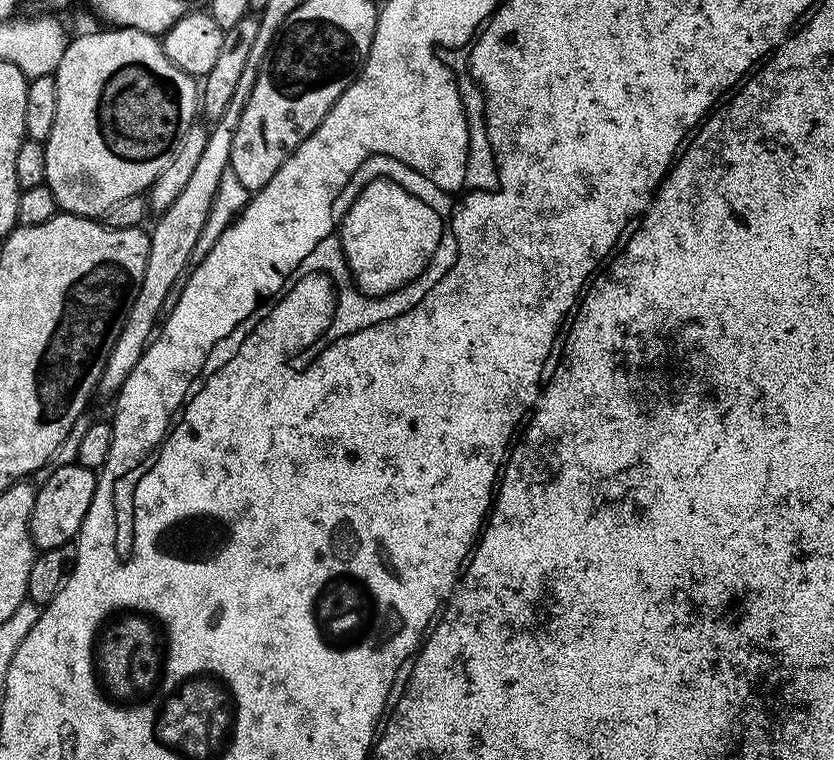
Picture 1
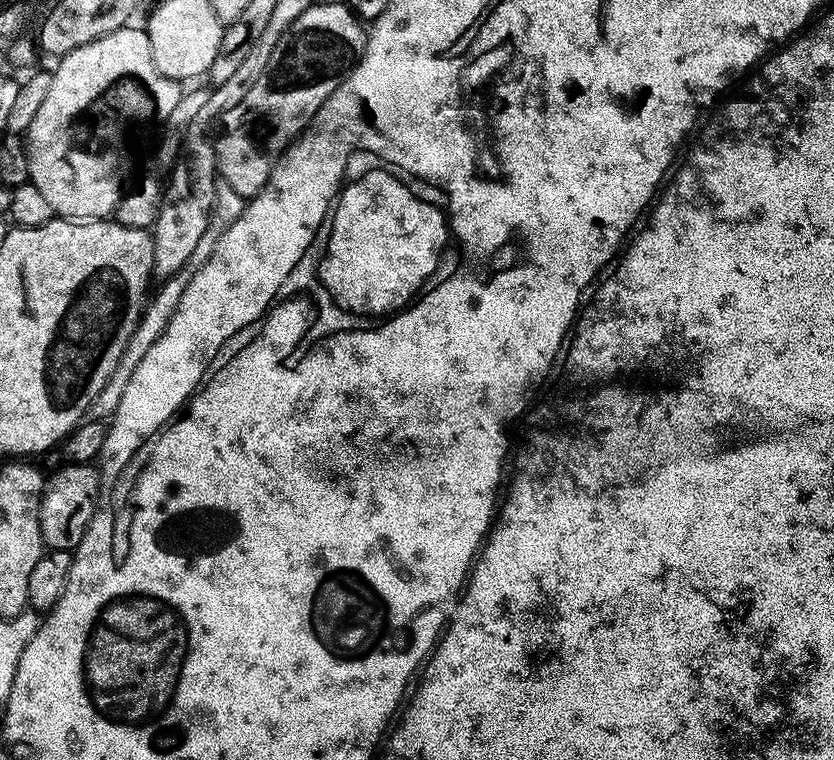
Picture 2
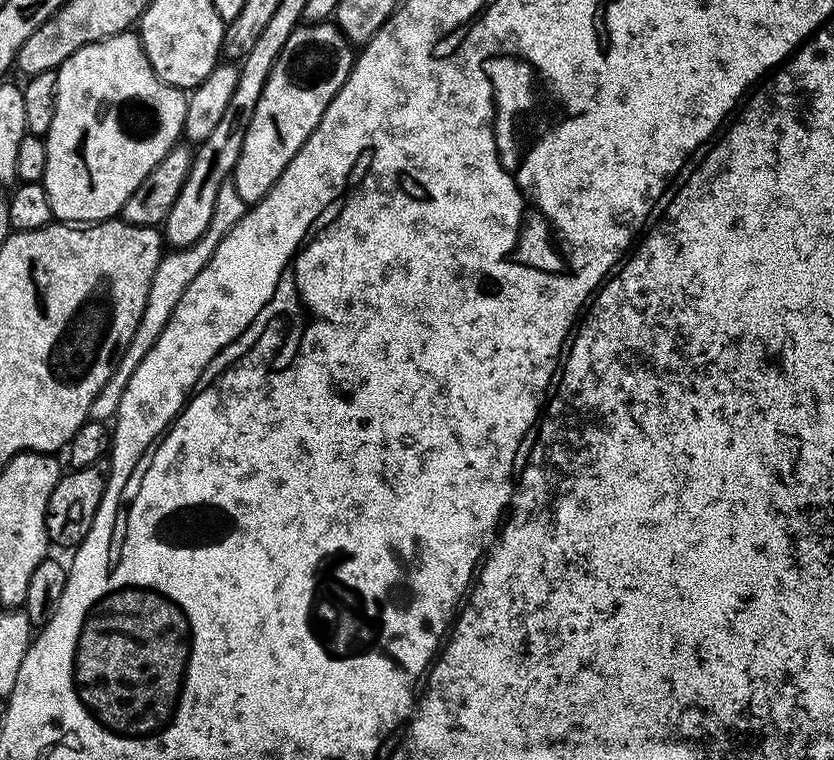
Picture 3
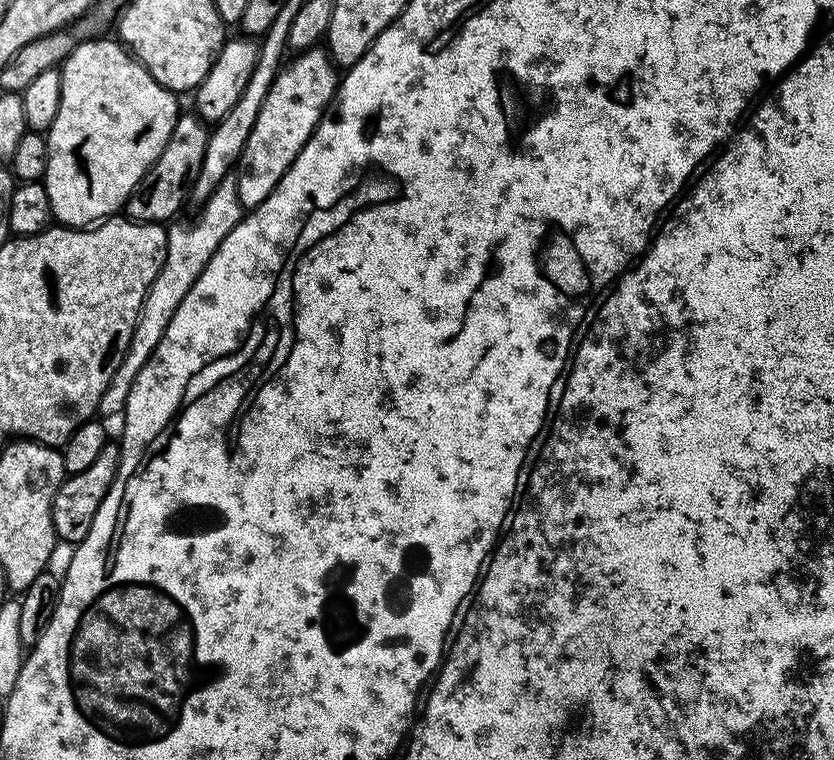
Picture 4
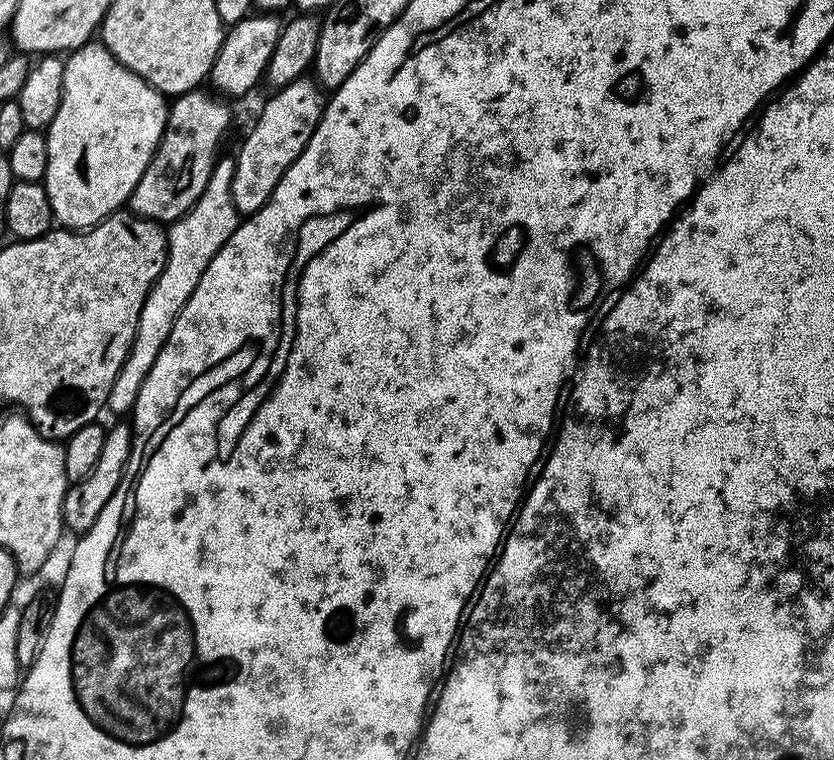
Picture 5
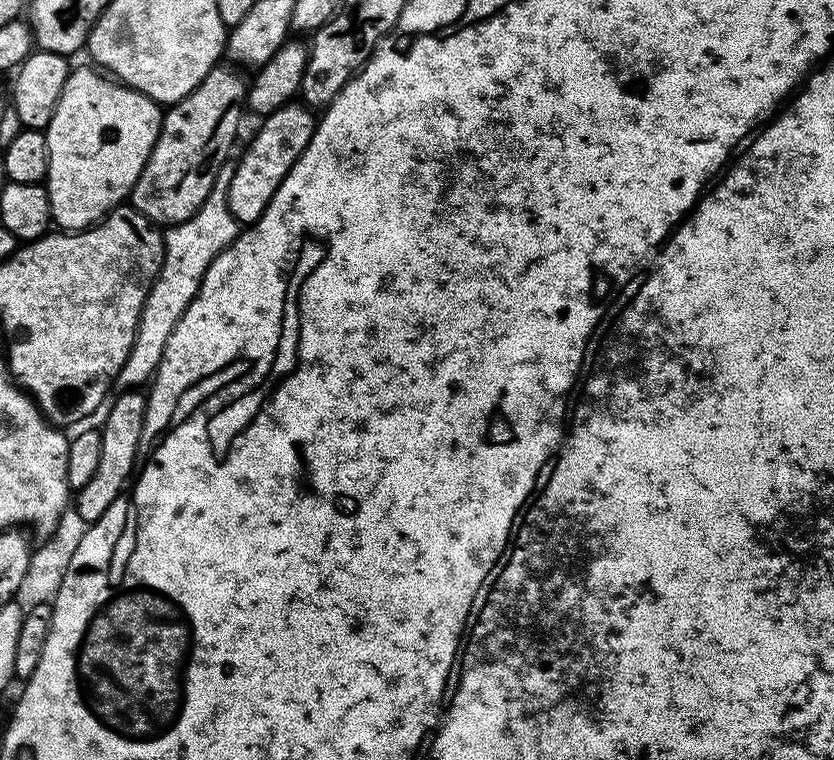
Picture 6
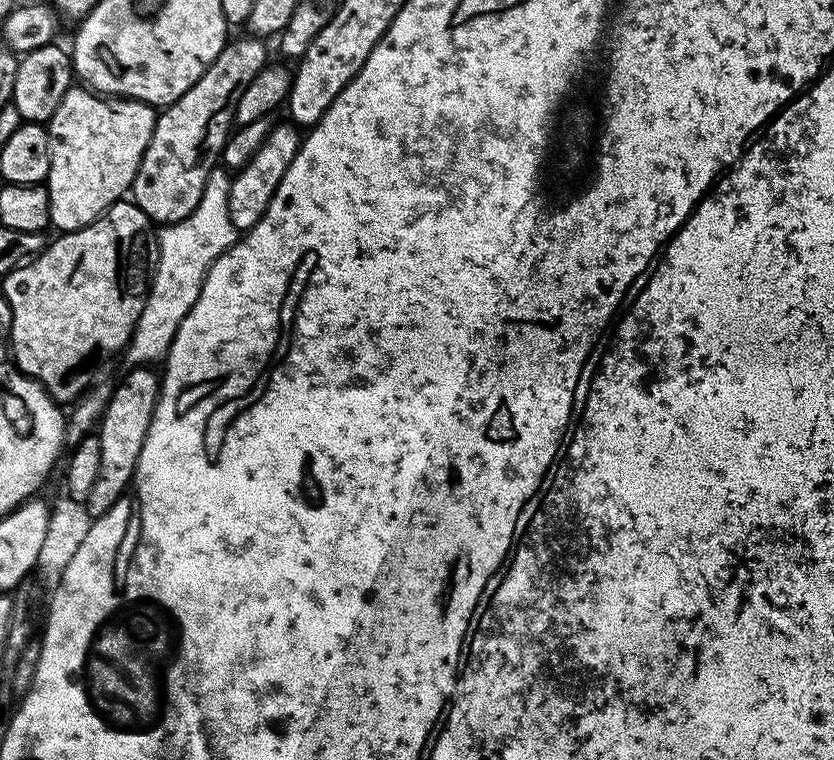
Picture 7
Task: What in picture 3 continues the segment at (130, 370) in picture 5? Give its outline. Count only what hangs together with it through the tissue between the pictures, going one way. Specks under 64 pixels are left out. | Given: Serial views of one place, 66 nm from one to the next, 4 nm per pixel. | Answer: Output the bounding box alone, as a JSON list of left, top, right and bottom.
[88,178,246,422]

